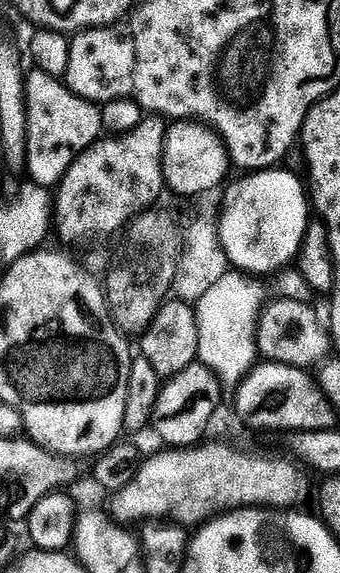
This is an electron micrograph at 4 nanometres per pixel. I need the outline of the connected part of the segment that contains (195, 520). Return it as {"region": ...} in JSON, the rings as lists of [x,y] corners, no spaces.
{"region":[[[223,443],[203,446],[162,449],[152,459],[144,458],[137,477],[133,477],[125,489],[110,496],[110,514],[127,525],[144,518],[147,521],[174,521],[195,529],[241,507],[295,509],[307,495],[307,479],[294,462],[245,455]]]}

